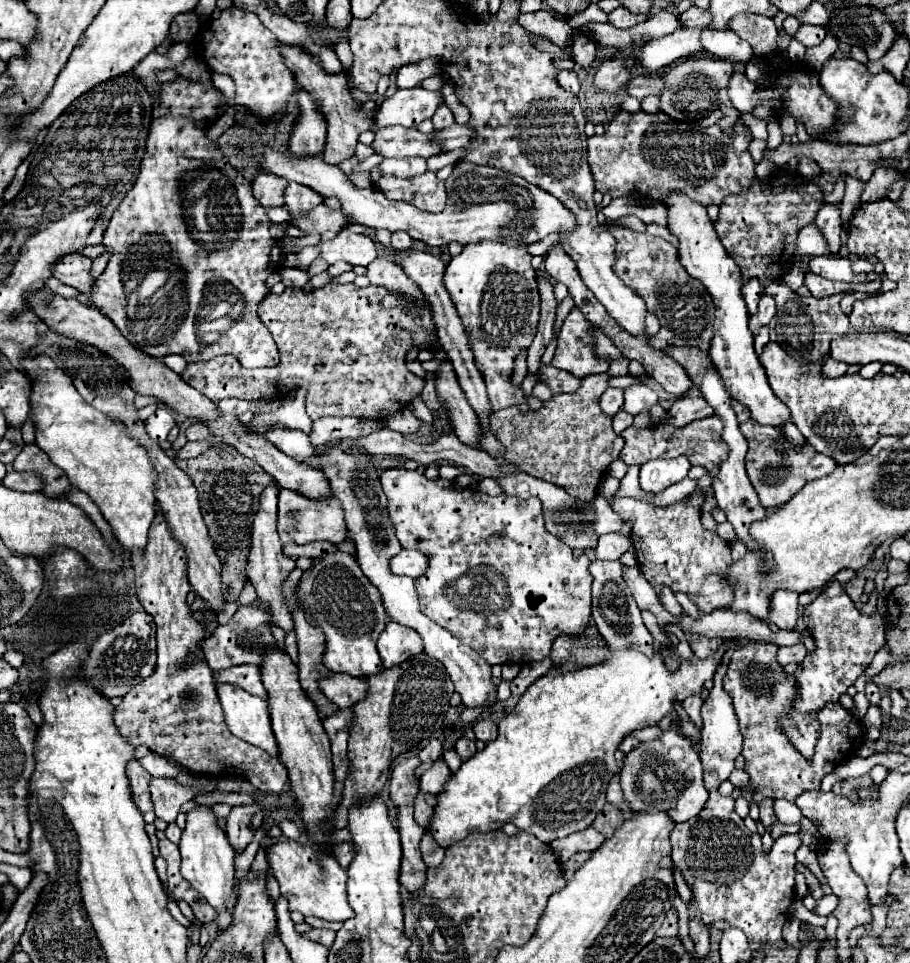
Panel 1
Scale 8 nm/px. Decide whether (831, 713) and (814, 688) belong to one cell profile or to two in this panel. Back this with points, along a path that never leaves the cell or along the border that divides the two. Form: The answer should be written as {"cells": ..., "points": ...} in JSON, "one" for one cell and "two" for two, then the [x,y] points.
{"cells":"two","points":[[815,749],[821,734],[821,722],[818,714],[819,709],[824,708],[824,706],[826,706],[826,704],[829,703],[839,703]]}

